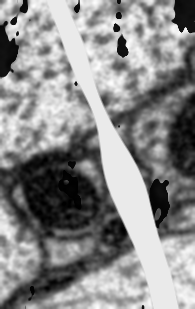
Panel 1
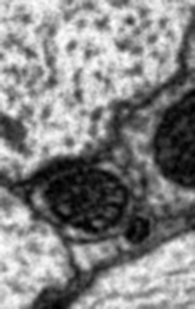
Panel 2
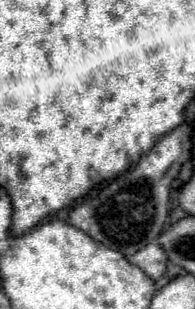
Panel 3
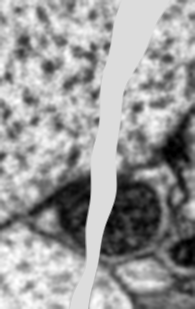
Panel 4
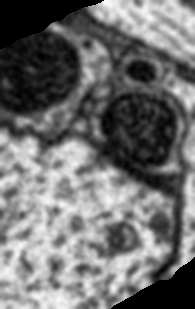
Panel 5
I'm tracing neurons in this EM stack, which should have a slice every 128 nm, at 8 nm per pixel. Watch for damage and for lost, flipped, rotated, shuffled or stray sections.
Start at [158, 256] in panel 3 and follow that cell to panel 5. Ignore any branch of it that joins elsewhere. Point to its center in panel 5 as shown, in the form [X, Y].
[188, 93]

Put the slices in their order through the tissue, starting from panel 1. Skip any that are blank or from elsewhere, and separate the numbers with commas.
1, 2, 5, 4, 3

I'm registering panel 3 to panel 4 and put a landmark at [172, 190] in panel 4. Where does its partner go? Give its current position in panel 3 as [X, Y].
[171, 175]

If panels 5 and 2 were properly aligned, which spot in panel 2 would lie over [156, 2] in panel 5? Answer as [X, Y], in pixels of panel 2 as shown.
[193, 287]

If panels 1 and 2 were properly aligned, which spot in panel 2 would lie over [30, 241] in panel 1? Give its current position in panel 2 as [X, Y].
[46, 237]

